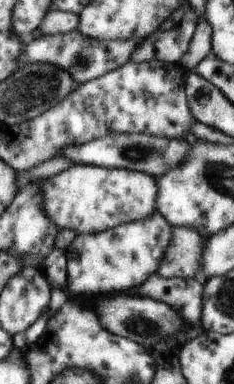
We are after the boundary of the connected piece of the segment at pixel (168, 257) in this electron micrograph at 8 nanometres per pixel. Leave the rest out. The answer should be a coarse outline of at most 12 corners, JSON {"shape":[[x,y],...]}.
{"shape":[[173,227],[156,274],[199,279],[208,236]]}

